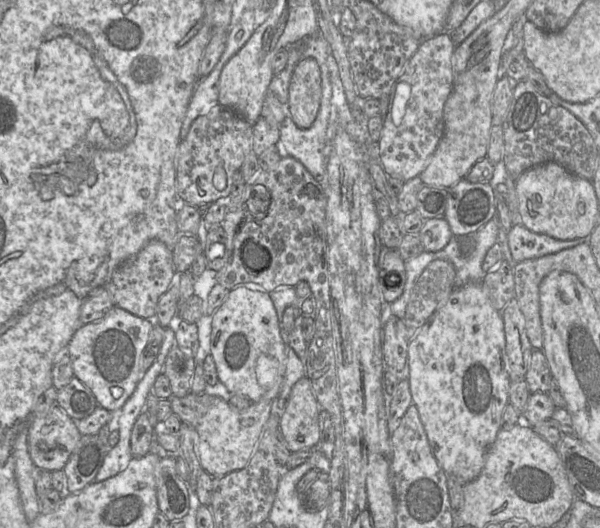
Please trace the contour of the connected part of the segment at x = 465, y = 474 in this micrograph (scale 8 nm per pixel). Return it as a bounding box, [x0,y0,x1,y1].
[407,283,510,483]

